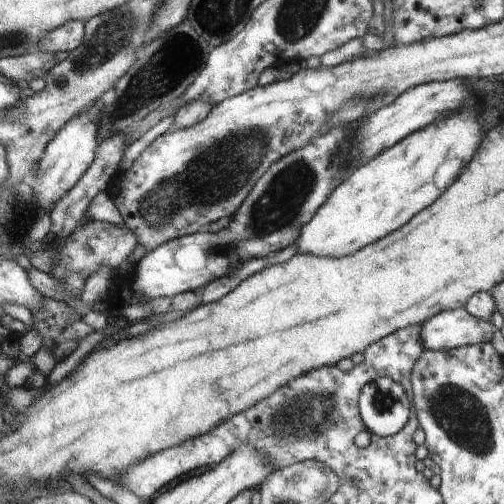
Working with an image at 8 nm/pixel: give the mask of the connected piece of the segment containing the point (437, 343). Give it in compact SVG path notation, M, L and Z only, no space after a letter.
M464 308L440 312L422 324L425 349L452 351L469 345L492 343L497 329L490 321L471 316Z

